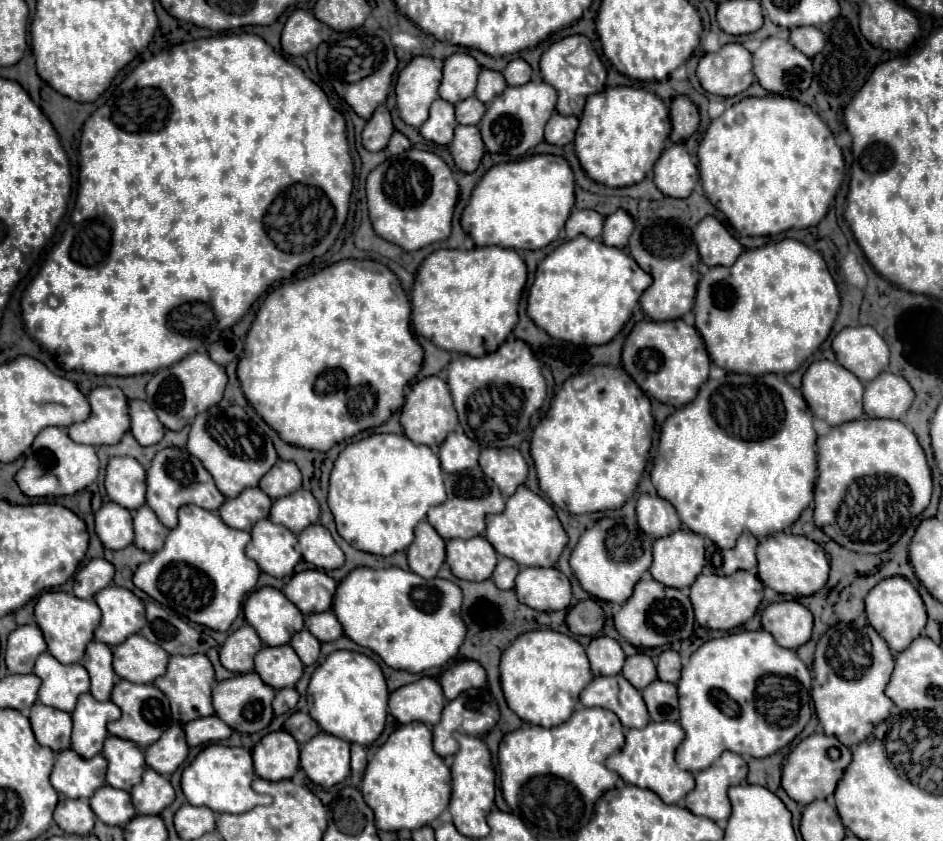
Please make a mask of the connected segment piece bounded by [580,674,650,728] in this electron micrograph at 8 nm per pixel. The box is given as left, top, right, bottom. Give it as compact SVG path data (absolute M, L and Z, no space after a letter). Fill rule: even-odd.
M622 674L594 678L580 692L580 702L582 706L600 706L614 712L624 728L644 728L650 722L640 692Z

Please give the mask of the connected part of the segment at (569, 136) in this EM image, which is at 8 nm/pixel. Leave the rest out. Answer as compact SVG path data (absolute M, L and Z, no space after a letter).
M554 112L546 124L546 130L544 130L546 142L556 144L556 146L566 146L574 140L576 128L578 128L576 116L562 116L562 114Z

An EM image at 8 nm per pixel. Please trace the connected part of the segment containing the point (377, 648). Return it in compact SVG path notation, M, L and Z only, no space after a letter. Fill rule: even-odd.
M398 566L390 568L356 568L352 570L336 588L334 614L340 620L344 634L362 648L374 650L386 666L394 670L408 670L420 674L428 668L444 666L450 658L458 654L460 644L466 636L466 624L462 620L462 590L458 584L444 578L422 578L410 570Z

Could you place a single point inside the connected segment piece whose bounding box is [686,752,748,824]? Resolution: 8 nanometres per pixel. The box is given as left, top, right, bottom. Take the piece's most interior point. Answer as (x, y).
(709, 798)

